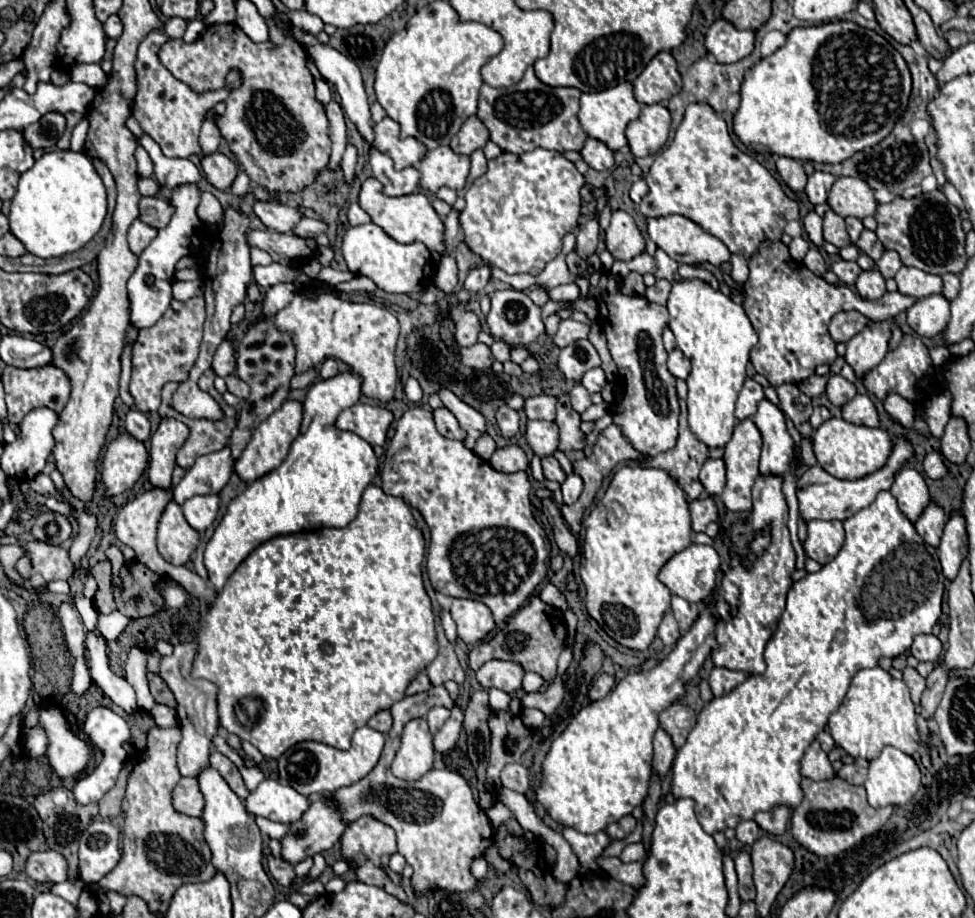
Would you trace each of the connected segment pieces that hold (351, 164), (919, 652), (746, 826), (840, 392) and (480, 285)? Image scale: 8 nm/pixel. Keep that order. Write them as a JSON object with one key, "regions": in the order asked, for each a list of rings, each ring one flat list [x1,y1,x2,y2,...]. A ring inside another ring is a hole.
{"regions":[[[348,144,341,160,344,181,350,183,355,178,355,167,357,164,358,152,354,145]],[[933,634,917,636,913,646,911,646,911,654,917,660,923,660,923,662,937,662,941,650,943,650,941,648,941,640,937,636,933,636]],[[753,820,741,822,735,830,737,830,737,840,739,840,741,844,747,844,747,846,751,846,751,844,759,838,759,834,761,834,759,826,757,826]],[[831,374,825,394,835,406,843,406,845,402,849,402,857,394,857,390,855,390,853,382,845,380,841,374]],[[485,262,483,266,479,266,473,272,469,272,463,288,469,290,469,292,479,292,489,284,489,280,491,280,491,266]]]}

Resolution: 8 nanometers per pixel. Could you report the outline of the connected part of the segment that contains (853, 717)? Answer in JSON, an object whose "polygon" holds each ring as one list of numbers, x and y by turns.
{"polygon":[[883,668,859,670,847,690,839,710,829,718,829,732,833,740,853,758,873,760,881,754,883,746,895,746,905,754,915,754,919,748,917,714,909,698,909,688,903,680,895,680]]}

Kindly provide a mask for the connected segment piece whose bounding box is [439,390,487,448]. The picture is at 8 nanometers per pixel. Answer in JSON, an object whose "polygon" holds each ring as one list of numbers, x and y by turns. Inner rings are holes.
{"polygon":[[441,390,439,392,443,404,455,414,455,418,459,420,461,428,467,432,467,440,465,440,465,446,467,448,473,448,477,438,481,438,485,434,485,426,487,426,487,420,483,418,483,414,479,414,475,408,467,406,463,400,459,400,453,392,447,392,447,390]]}

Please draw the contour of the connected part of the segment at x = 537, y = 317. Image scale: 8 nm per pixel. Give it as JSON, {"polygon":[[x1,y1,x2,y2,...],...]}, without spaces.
{"polygon":[[513,288,493,292,487,324,491,334,509,346,527,346,545,332,541,308]]}

